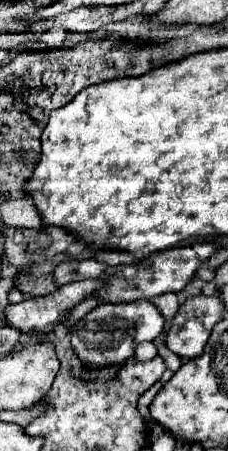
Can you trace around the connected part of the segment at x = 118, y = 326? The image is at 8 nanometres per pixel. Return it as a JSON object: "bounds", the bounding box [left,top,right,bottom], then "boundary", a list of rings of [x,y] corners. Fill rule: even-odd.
{"bounds":[72,301,164,367],"boundary":[[[150,301],[132,303],[104,303],[90,311],[72,327],[72,345],[76,355],[92,367],[104,367],[110,363],[122,363],[134,355],[142,341],[154,341],[164,327],[160,311]]]}

